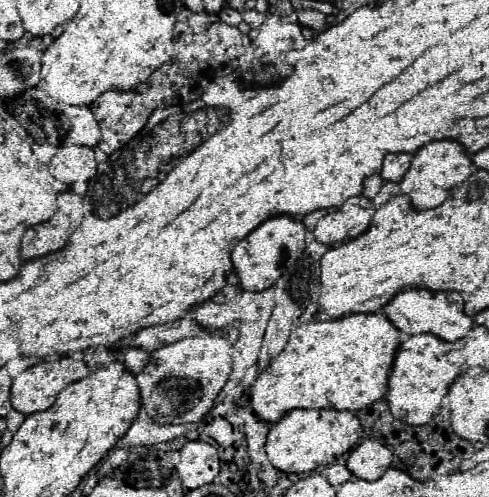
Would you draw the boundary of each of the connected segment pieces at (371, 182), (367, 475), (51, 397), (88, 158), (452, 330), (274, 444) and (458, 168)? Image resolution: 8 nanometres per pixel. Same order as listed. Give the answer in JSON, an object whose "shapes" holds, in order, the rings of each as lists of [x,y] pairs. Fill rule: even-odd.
{"shapes":[[[[368,176],[366,180],[364,180],[364,188],[362,188],[362,196],[366,198],[366,200],[372,200],[378,192],[380,192],[380,184],[382,184],[382,178],[380,176]]],[[[376,440],[360,442],[348,458],[348,470],[362,480],[380,478],[390,466],[390,450]]],[[[64,356],[64,358],[54,360],[54,362],[34,364],[34,366],[30,366],[26,372],[22,372],[22,374],[14,380],[14,384],[12,384],[12,398],[10,398],[12,408],[14,408],[16,412],[24,414],[24,416],[28,416],[28,414],[32,414],[32,412],[48,410],[48,408],[54,404],[54,400],[56,400],[56,396],[58,396],[58,392],[60,392],[62,388],[66,388],[68,384],[72,384],[72,382],[76,382],[76,380],[88,376],[88,374],[90,374],[90,372],[88,372],[86,364],[80,362],[80,360],[74,360],[74,358],[70,358],[70,356]]],[[[88,144],[60,146],[56,156],[50,160],[50,170],[54,178],[66,184],[88,180],[96,172],[94,154],[96,154],[96,148]]],[[[412,286],[412,288],[404,288],[404,290],[396,292],[382,306],[382,312],[396,326],[396,330],[400,330],[404,334],[422,334],[422,332],[428,332],[428,334],[438,336],[440,340],[458,342],[472,328],[472,320],[462,312],[462,306],[464,306],[462,296],[456,294],[456,292],[426,290],[426,288],[420,288],[420,286]]],[[[334,408],[290,410],[282,420],[270,426],[266,458],[270,466],[280,472],[304,474],[314,468],[331,465],[360,442],[361,434],[360,422],[350,412],[340,412]]],[[[448,140],[430,142],[412,156],[410,168],[404,172],[404,178],[400,182],[400,188],[402,188],[400,194],[408,198],[414,210],[430,210],[440,206],[446,200],[448,190],[464,182],[470,174],[472,174],[472,164],[456,142],[448,142]]]]}

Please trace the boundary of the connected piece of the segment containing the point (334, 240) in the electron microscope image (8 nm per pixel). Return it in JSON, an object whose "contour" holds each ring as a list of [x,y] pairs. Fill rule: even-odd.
{"contour":[[[342,210],[334,214],[326,214],[318,220],[312,238],[320,244],[338,244],[346,236],[346,224],[344,224],[344,214]]]}

